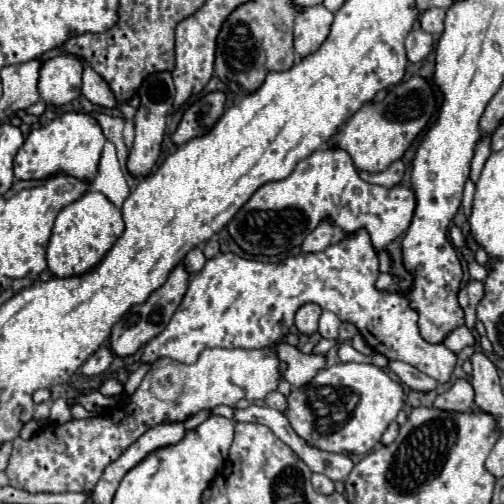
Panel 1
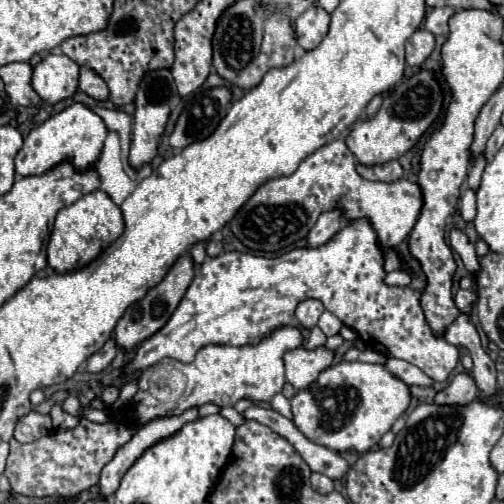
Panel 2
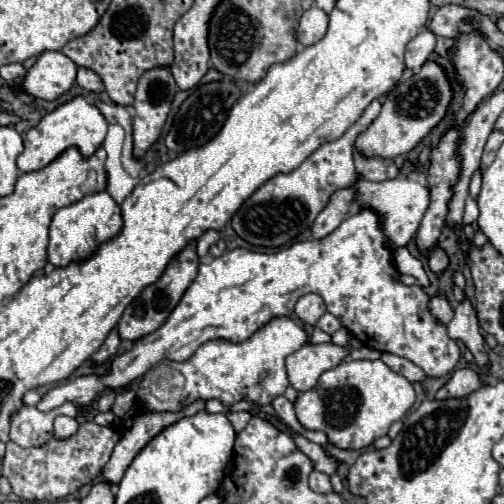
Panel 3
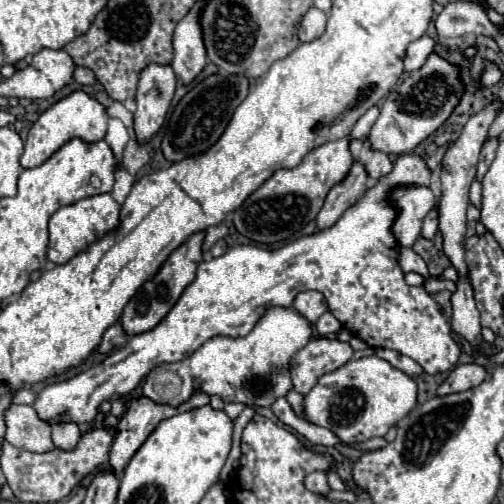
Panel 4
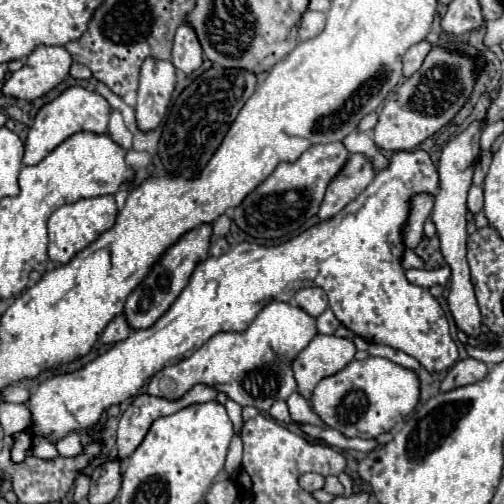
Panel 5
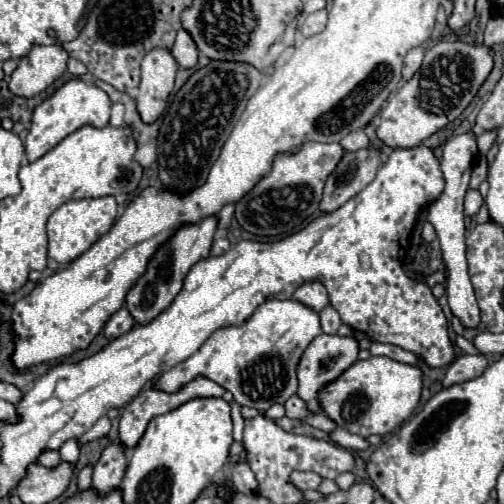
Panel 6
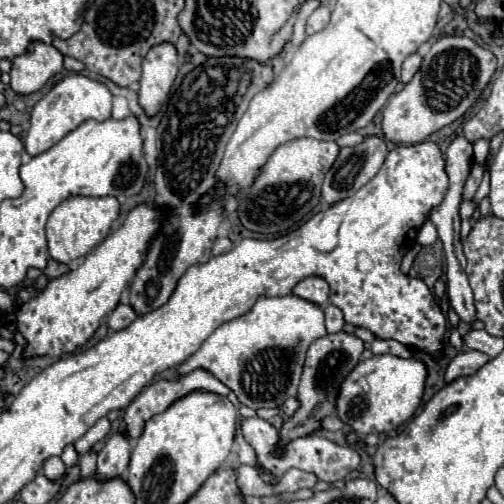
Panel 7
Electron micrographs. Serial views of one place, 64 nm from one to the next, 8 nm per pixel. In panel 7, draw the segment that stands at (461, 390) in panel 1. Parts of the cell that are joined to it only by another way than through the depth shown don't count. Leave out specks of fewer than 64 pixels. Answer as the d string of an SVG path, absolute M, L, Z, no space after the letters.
M464 350L452 358L452 362L446 368L446 382L452 382L460 376L470 376L478 368L482 368L490 358L484 352L478 350Z

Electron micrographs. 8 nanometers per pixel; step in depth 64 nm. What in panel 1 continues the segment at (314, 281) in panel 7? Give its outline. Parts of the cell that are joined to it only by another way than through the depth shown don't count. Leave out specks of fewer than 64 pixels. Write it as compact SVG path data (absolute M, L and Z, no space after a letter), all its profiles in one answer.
M304 304L296 312L296 328L302 334L312 334L318 330L318 318L320 318L320 306L318 304Z

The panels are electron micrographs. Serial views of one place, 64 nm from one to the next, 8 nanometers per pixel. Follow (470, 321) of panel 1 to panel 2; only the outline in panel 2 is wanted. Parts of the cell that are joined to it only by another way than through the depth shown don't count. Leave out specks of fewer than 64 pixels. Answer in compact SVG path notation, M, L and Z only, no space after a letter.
M460 288L460 290L456 292L456 296L454 296L454 302L456 302L456 306L458 306L462 312L470 312L474 300L476 300L476 296L474 296L472 290L462 290L462 288Z

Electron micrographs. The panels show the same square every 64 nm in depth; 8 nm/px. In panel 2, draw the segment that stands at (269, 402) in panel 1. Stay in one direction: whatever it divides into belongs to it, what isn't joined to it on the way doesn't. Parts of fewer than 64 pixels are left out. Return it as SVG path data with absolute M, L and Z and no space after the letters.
M276 394L274 398L272 398L272 402L270 402L270 406L276 410L276 412L280 412L282 416L286 416L286 418L290 418L292 420L292 410L290 410L290 400L284 396L284 394Z

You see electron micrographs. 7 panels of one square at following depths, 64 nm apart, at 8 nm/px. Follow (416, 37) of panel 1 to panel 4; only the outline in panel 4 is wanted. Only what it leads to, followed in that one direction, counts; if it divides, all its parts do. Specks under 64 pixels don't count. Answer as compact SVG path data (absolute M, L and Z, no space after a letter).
M422 36L422 38L414 40L414 42L408 46L408 50L406 50L404 70L406 70L406 72L418 70L418 68L426 62L428 54L434 50L434 44L436 44L436 42L434 42L430 36Z

